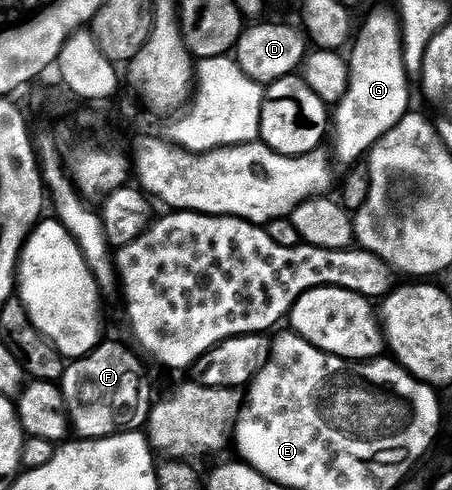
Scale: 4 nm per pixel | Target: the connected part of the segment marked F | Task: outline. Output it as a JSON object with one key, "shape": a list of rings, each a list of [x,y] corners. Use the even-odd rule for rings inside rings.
{"shape":[[[100,342],[87,355],[66,364],[61,380],[67,412],[71,417],[73,431],[79,439],[104,439],[119,435],[122,431],[137,431],[146,428],[147,418],[151,415],[153,398],[143,363],[123,343]]]}

